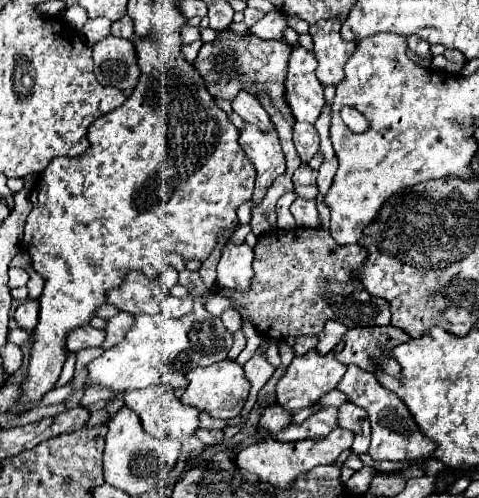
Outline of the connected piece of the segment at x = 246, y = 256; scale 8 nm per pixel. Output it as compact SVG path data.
M225 245L219 265L217 283L237 293L247 293L253 279L253 249L249 245Z

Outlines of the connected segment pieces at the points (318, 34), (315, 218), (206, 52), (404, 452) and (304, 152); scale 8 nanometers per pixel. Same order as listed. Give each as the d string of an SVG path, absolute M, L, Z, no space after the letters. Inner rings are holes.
M323 19L309 27L309 35L315 43L315 59L319 61L317 79L325 87L341 83L345 61L355 53L355 45L345 43L339 29L339 19Z
M297 197L291 205L291 213L297 221L297 227L311 227L311 229L321 229L321 221L319 221L319 213L317 213L317 205L315 199L301 199Z
M231 29L223 31L217 35L215 41L203 43L195 67L201 71L201 77L205 79L205 85L209 93L215 99L235 99L239 91L247 91L257 97L257 93L265 93L275 109L279 109L291 125L295 125L295 117L289 111L287 95L285 95L285 79L287 79L287 67L289 67L289 55L293 47L287 45L285 41L265 41L255 37L253 33L237 35Z
M351 365L345 373L345 377L341 379L341 383L337 385L339 391L343 391L347 395L349 401L353 401L355 405L367 409L369 413L369 421L371 421L371 427L373 427L373 441L371 441L371 447L369 447L369 455L373 461L383 461L383 459L389 459L389 461L415 461L415 459L427 459L433 451L433 443L429 443L429 439L423 439L417 423L413 421L413 417L409 415L407 407L401 405L401 399L385 389L377 377L369 371L363 371L361 367L357 365Z
M297 123L293 127L293 143L303 163L307 163L319 151L319 133L309 123Z

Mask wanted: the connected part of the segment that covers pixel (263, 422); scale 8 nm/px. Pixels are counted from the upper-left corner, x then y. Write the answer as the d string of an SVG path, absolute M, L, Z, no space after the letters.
M269 405L263 409L257 425L259 425L259 429L265 429L269 433L279 433L289 423L291 423L291 415L287 411L283 411L279 405Z

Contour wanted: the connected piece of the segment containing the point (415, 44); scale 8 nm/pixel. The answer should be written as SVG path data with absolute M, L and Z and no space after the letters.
M409 37L407 39L407 43L409 43L409 49L419 57L419 59L431 59L433 55L431 55L431 45L425 41L425 39L419 39L419 37Z

